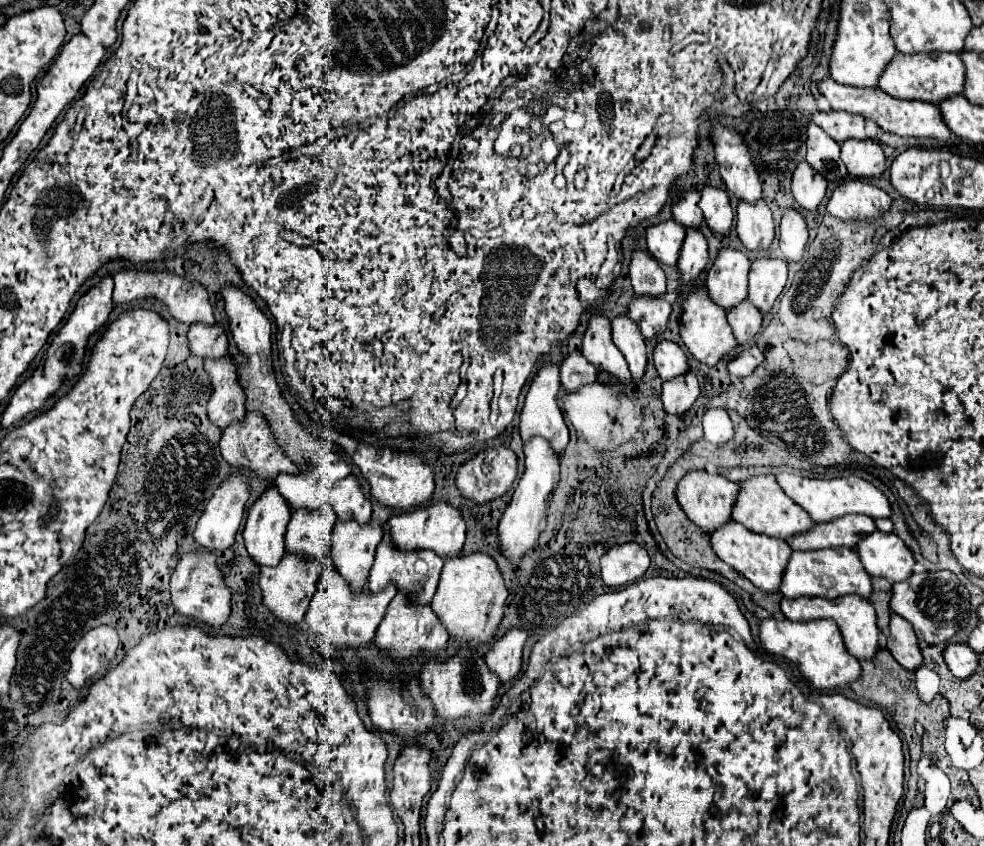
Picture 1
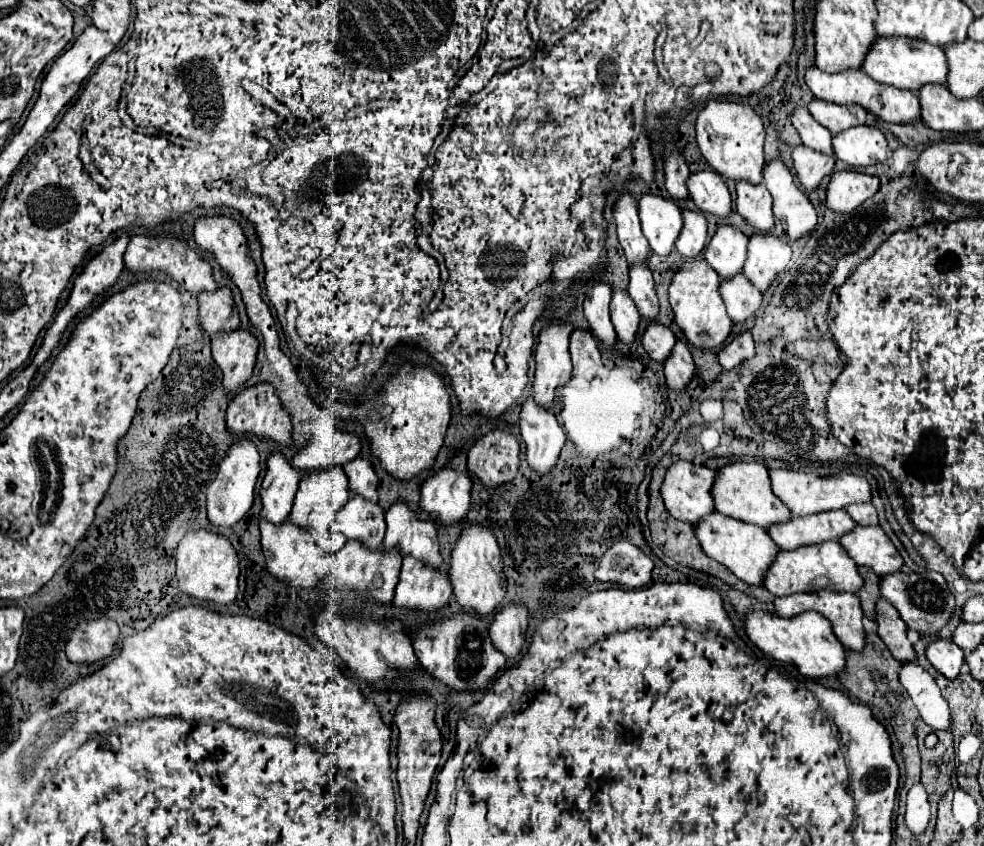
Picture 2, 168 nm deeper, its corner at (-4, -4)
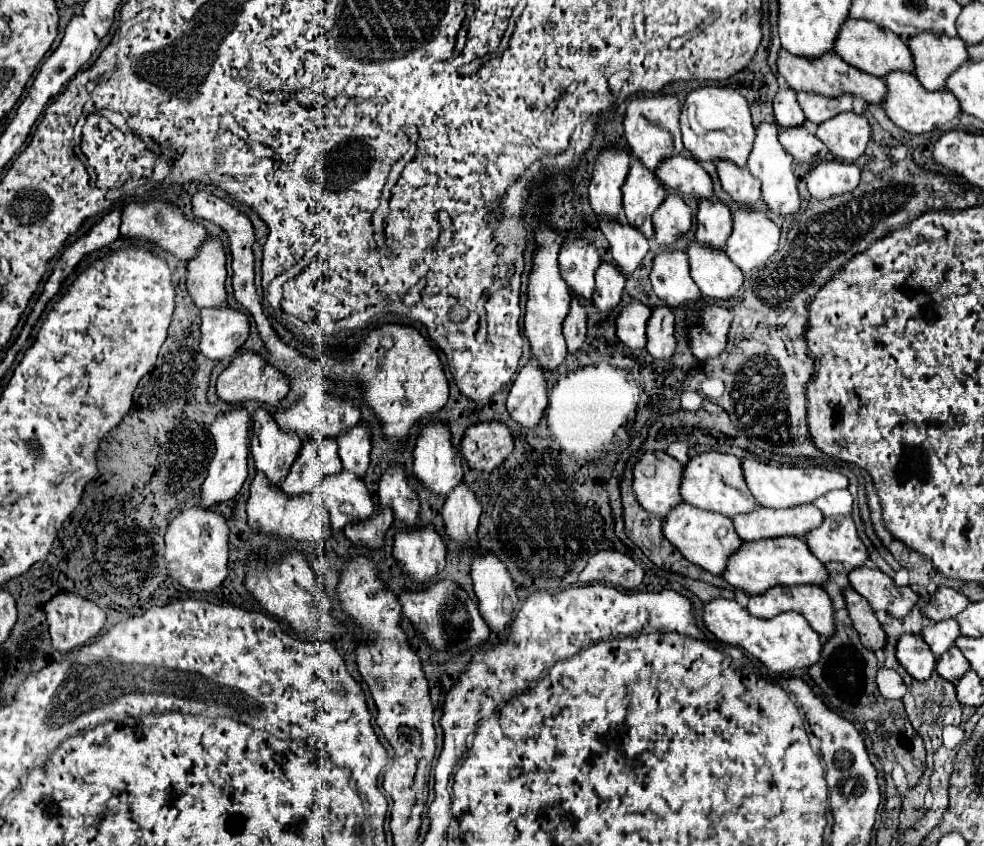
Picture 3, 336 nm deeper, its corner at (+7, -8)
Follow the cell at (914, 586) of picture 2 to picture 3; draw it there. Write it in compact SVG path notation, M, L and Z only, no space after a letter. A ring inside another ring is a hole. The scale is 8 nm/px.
M860 566L850 572L852 588L862 594L876 612L886 612L894 618L904 618L920 604L918 592L912 586L898 586L890 576L872 566Z

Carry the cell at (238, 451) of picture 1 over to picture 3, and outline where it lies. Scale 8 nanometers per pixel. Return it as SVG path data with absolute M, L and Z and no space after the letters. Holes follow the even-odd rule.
M240 354L238 358L234 358L234 362L218 376L216 382L216 390L218 390L218 398L222 402L228 404L246 404L246 402L260 402L262 406L270 406L276 408L284 396L288 394L288 380L284 378L284 374L280 374L274 366L270 366L268 362L264 362L260 356L256 354Z

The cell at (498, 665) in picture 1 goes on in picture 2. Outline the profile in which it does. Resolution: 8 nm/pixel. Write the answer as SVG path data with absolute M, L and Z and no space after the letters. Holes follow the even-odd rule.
M511 602L501 612L495 614L495 622L491 624L491 640L495 640L495 648L503 652L507 658L513 658L521 652L527 630L527 604Z

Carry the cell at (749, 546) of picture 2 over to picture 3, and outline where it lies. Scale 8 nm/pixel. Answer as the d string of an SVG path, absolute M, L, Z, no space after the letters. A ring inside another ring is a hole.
M686 502L678 504L664 518L662 530L664 530L664 536L682 552L686 560L690 560L692 564L698 564L700 568L708 570L714 576L724 576L724 568L730 556L736 554L736 550L740 550L740 544L742 544L740 536L736 536L736 528L730 518L714 512L704 512Z

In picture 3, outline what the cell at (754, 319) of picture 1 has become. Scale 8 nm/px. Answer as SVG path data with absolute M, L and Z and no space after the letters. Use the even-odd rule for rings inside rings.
M690 242L686 248L690 258L690 272L704 296L716 300L730 300L734 294L740 294L744 276L724 252L706 248L704 244Z

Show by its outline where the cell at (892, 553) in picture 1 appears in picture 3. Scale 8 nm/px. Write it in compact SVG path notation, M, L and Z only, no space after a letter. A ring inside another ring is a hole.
M824 518L820 528L806 534L806 542L814 556L824 564L842 562L848 570L852 570L864 566L870 558L852 518Z

